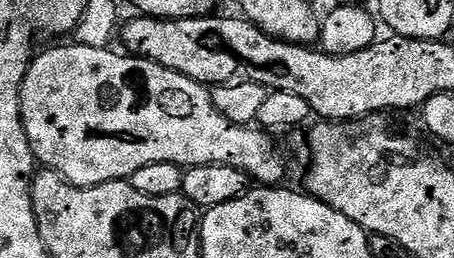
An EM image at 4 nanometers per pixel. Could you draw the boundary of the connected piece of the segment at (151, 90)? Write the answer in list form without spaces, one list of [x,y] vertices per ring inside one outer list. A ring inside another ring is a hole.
[[[69,43],[69,45],[60,45],[57,49],[46,50],[41,57],[40,54],[33,56],[32,64],[29,65],[28,73],[24,77],[24,82],[20,88],[20,114],[24,120],[24,130],[32,148],[32,156],[43,168],[53,169],[69,185],[76,185],[80,189],[110,183],[111,181],[130,179],[134,175],[134,171],[142,171],[142,167],[150,167],[150,163],[174,163],[181,167],[229,165],[243,170],[253,182],[264,187],[276,187],[283,182],[280,180],[284,177],[284,157],[280,154],[279,147],[268,138],[271,136],[263,128],[236,125],[230,119],[226,119],[226,115],[222,115],[222,111],[218,111],[218,107],[214,107],[211,92],[194,79],[170,71],[158,63],[148,61],[145,57],[139,55],[123,57],[122,54],[115,53],[114,50],[115,48],[112,47],[99,49],[98,47],[86,47]]]

